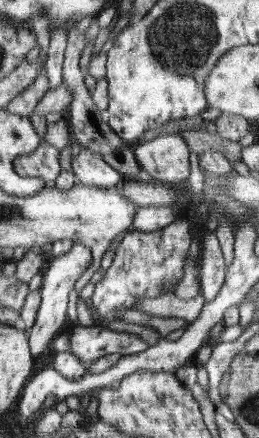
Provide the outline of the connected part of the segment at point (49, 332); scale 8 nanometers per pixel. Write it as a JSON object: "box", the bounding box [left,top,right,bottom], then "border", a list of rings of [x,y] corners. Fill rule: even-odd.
{"box":[26,243,92,360],"border":[[[73,243],[71,249],[62,256],[53,257],[49,259],[48,270],[43,272],[42,286],[39,289],[41,294],[41,305],[38,307],[38,312],[34,325],[26,330],[29,340],[30,351],[32,351],[32,358],[34,360],[42,355],[50,344],[50,340],[55,338],[56,334],[60,332],[60,328],[64,326],[68,313],[68,298],[70,292],[76,286],[76,282],[80,280],[80,276],[88,270],[92,262],[92,251],[90,248],[82,243]]]}

